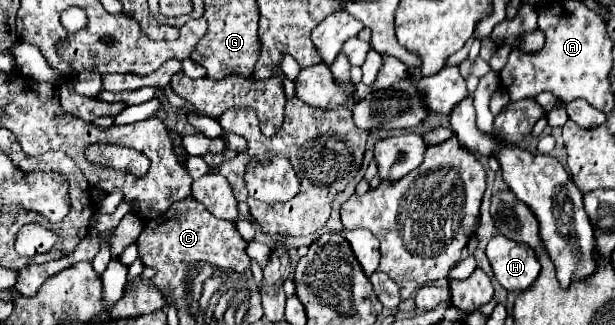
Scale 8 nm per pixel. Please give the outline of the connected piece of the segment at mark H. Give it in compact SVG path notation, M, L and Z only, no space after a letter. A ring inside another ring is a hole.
M497 234L489 240L485 254L491 262L495 280L509 292L527 290L539 276L541 264L527 244Z

